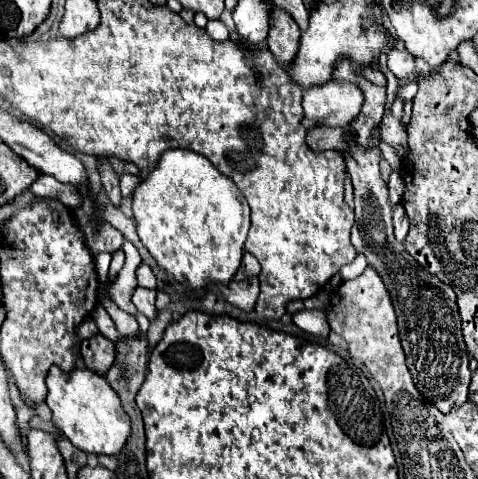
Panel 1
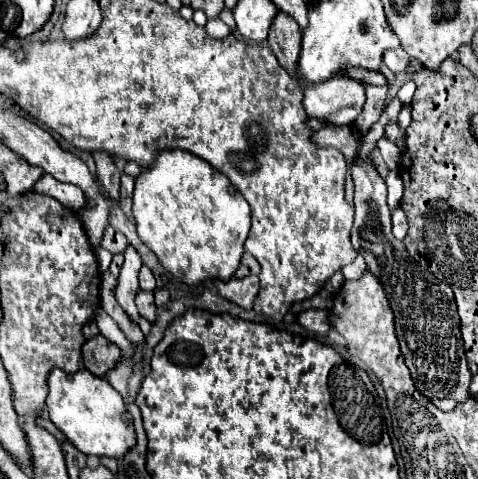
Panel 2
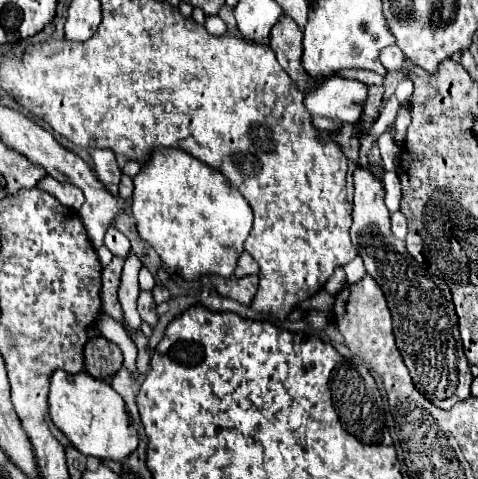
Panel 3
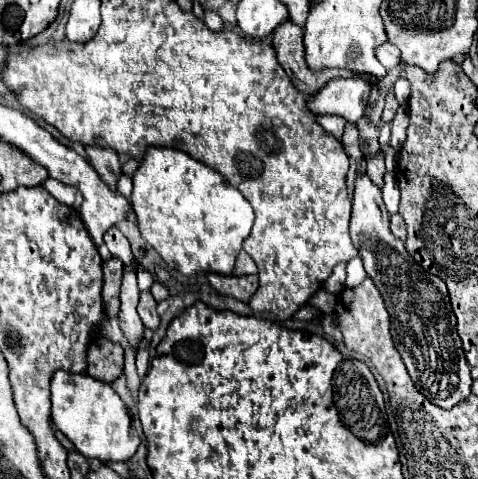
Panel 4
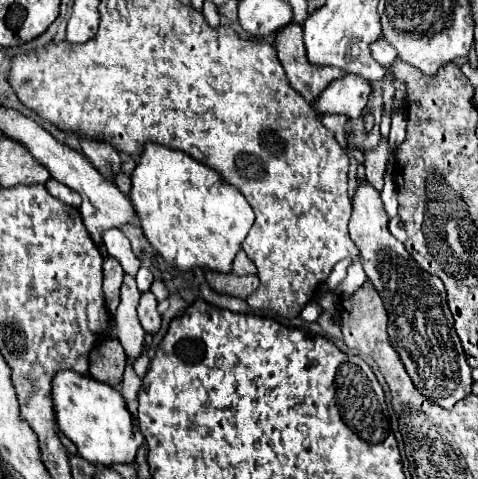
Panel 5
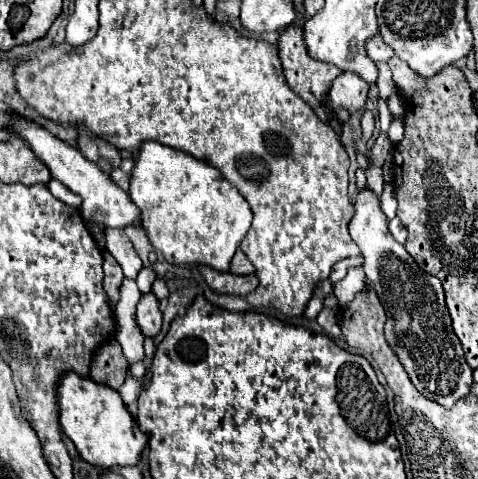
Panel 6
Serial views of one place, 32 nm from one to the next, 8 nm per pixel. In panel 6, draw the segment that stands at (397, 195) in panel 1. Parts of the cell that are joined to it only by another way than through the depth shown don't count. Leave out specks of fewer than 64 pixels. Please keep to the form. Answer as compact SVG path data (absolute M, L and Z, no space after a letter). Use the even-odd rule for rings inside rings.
M392 184L384 186L384 192L380 196L380 204L382 204L382 210L388 216L388 220L392 220L396 216L396 194L394 194L394 186Z

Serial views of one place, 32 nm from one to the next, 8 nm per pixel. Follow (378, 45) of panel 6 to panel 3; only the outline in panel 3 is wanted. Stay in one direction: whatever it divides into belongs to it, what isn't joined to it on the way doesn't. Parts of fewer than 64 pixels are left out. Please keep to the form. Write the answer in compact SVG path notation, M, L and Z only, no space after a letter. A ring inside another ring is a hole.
M398 46L384 48L384 52L380 52L380 60L382 60L384 68L390 72L400 72L406 66L406 56Z

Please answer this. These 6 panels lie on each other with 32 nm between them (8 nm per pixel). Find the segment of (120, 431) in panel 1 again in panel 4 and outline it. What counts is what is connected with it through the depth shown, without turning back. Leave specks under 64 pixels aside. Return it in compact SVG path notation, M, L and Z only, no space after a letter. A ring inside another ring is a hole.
M58 370L52 378L52 396L50 396L50 400L52 400L52 422L54 422L54 426L86 458L98 458L100 462L126 462L134 456L136 448L141 444L141 437L136 434L136 430L132 426L130 412L128 412L126 404L122 402L122 398L116 394L116 390L110 384L88 376L86 372L72 374L72 372Z

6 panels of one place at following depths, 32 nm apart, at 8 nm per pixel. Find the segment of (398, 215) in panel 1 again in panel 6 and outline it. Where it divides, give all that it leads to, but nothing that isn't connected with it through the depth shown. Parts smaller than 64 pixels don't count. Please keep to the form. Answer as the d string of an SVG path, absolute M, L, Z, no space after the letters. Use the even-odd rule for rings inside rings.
M394 217L388 224L389 231L392 232L392 236L400 242L400 244L404 244L406 242L408 232L404 227L404 224L400 222L398 217Z

